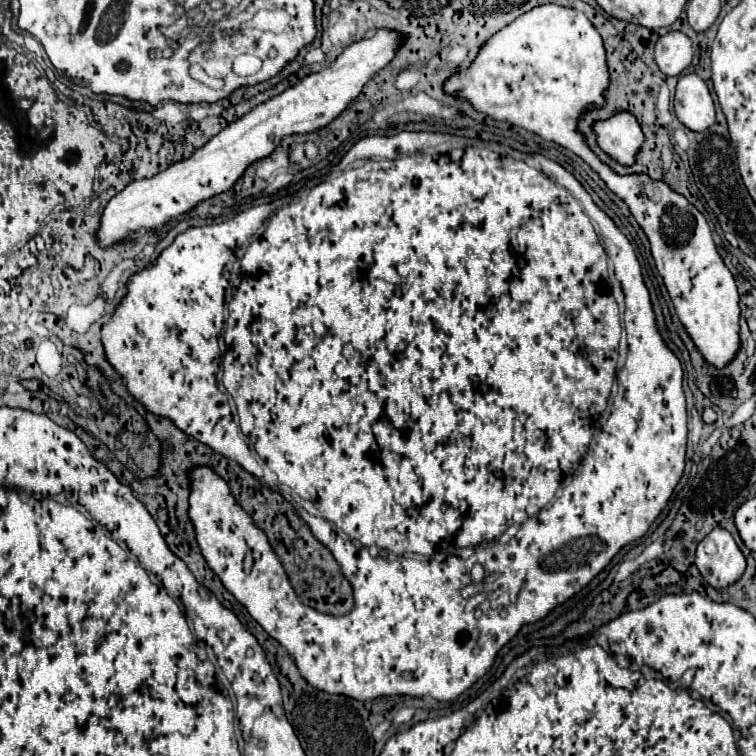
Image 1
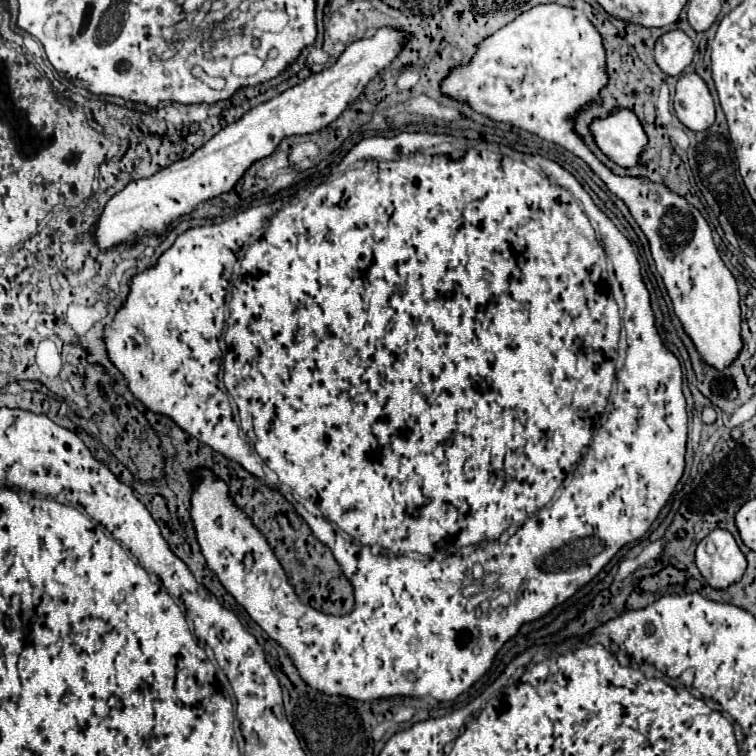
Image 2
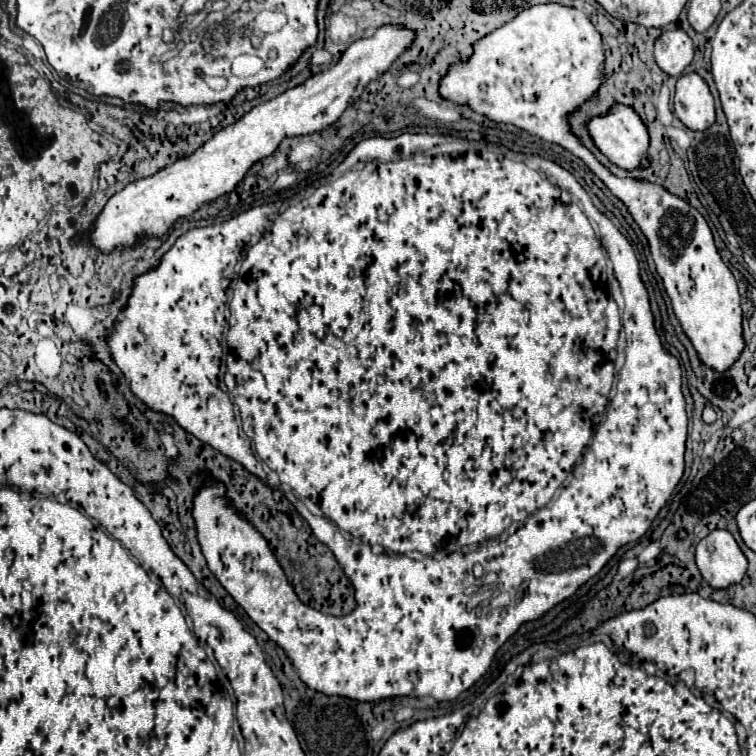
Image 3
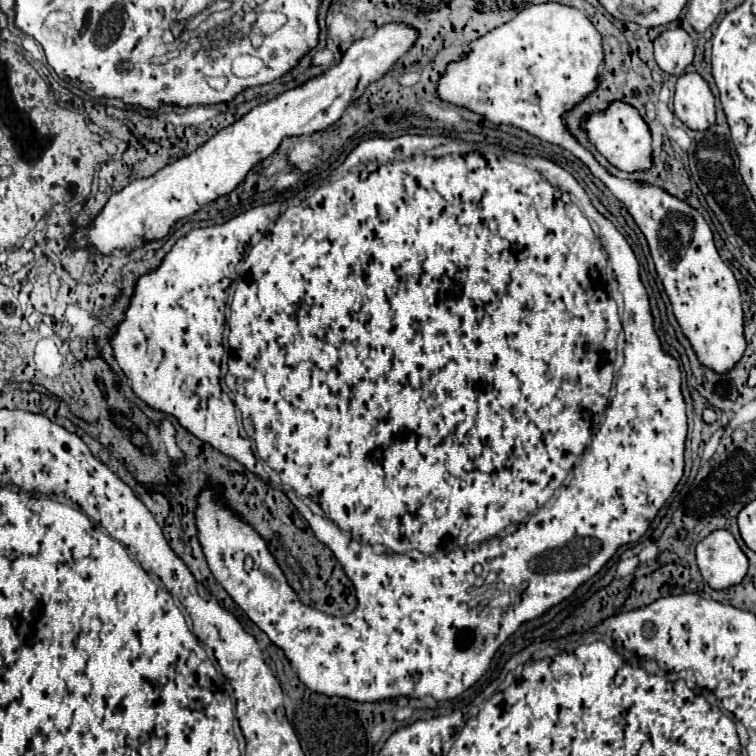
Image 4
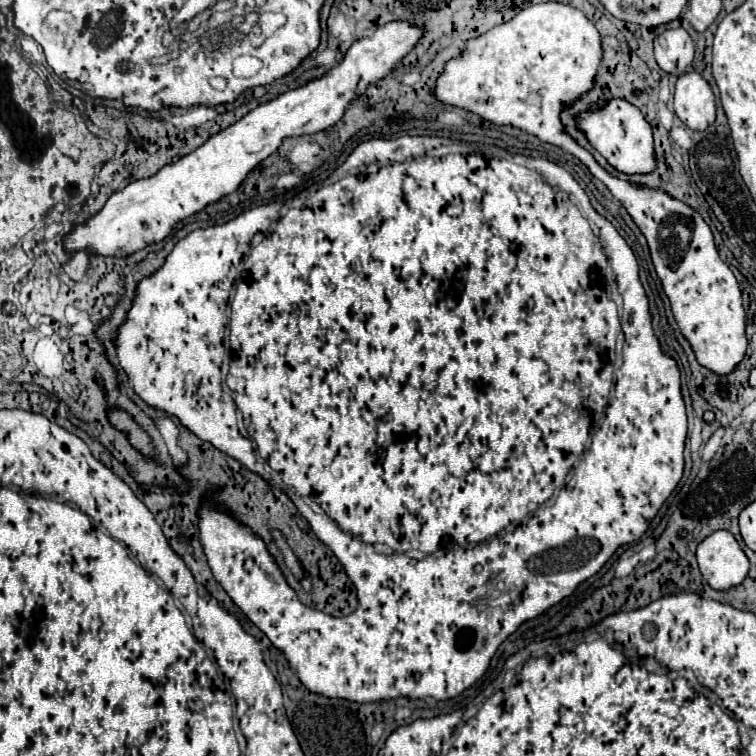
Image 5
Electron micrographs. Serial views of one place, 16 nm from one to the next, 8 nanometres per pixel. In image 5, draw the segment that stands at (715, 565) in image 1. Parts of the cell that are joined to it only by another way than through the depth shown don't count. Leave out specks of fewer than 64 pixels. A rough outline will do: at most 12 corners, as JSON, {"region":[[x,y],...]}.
{"region":[[728,530],[702,540],[696,558],[714,590],[742,584],[748,556]]}

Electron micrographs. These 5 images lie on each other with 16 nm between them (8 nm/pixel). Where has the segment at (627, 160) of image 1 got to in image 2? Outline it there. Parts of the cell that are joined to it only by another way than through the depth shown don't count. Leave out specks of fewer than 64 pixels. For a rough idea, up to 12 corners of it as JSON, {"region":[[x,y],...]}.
{"region":[[630,108],[594,118],[596,146],[634,168],[648,136]]}

